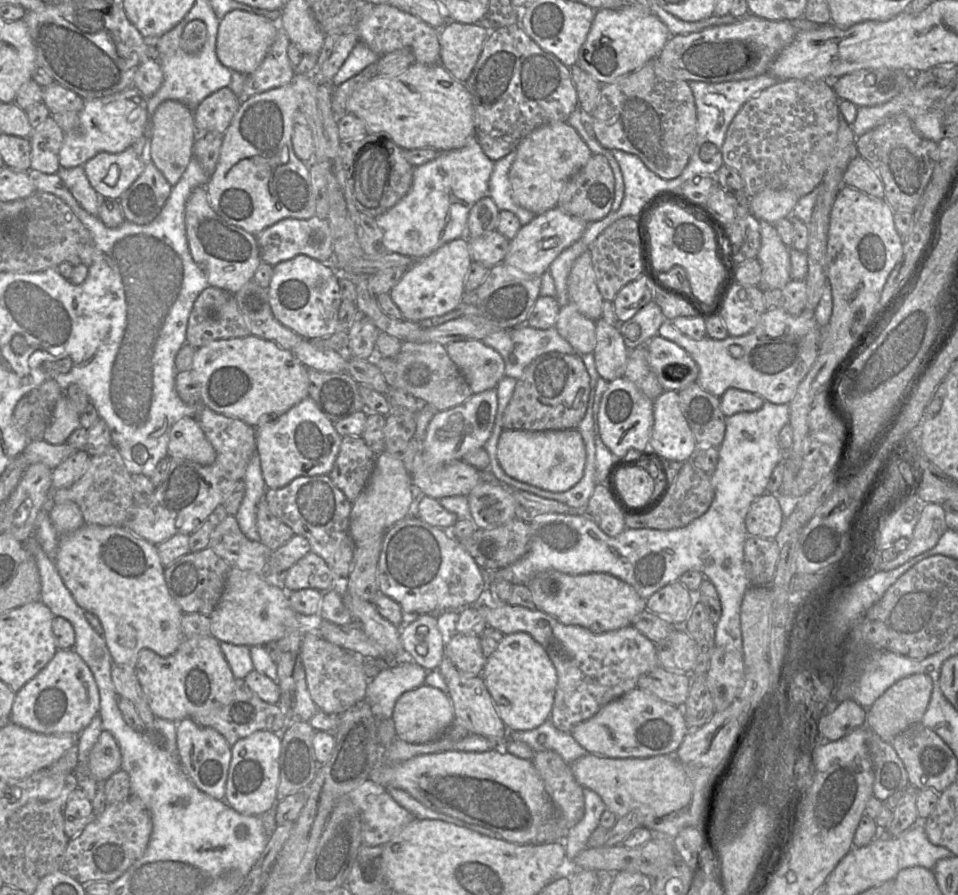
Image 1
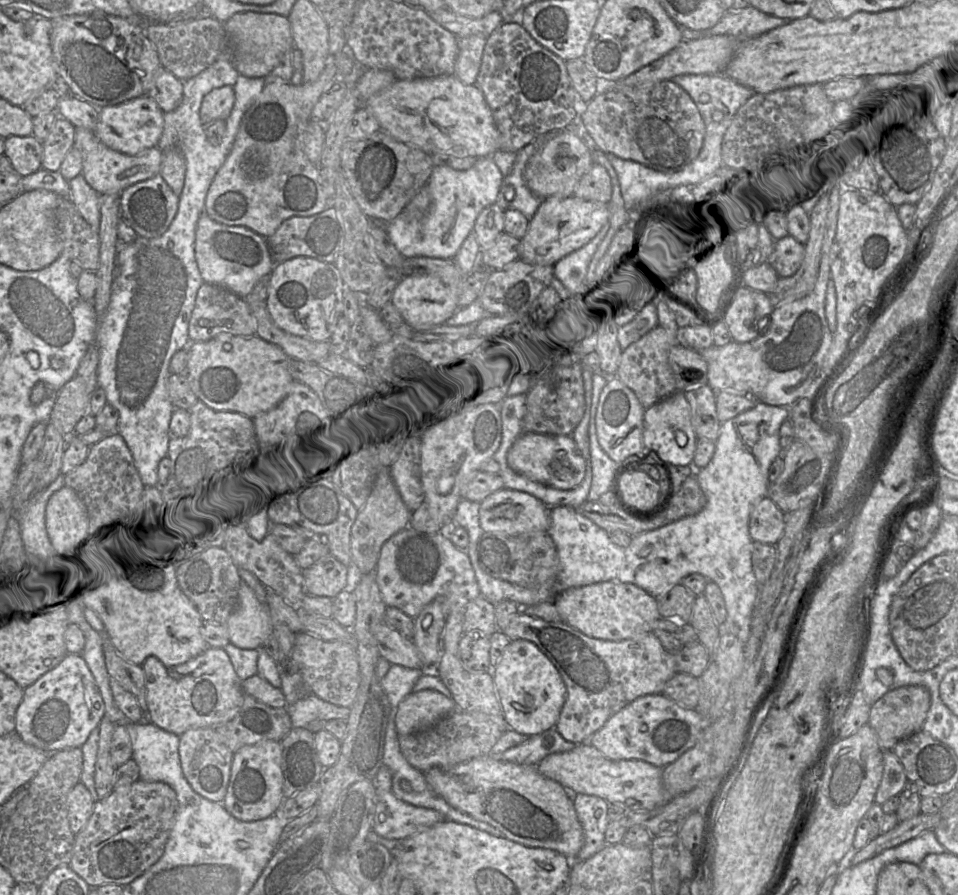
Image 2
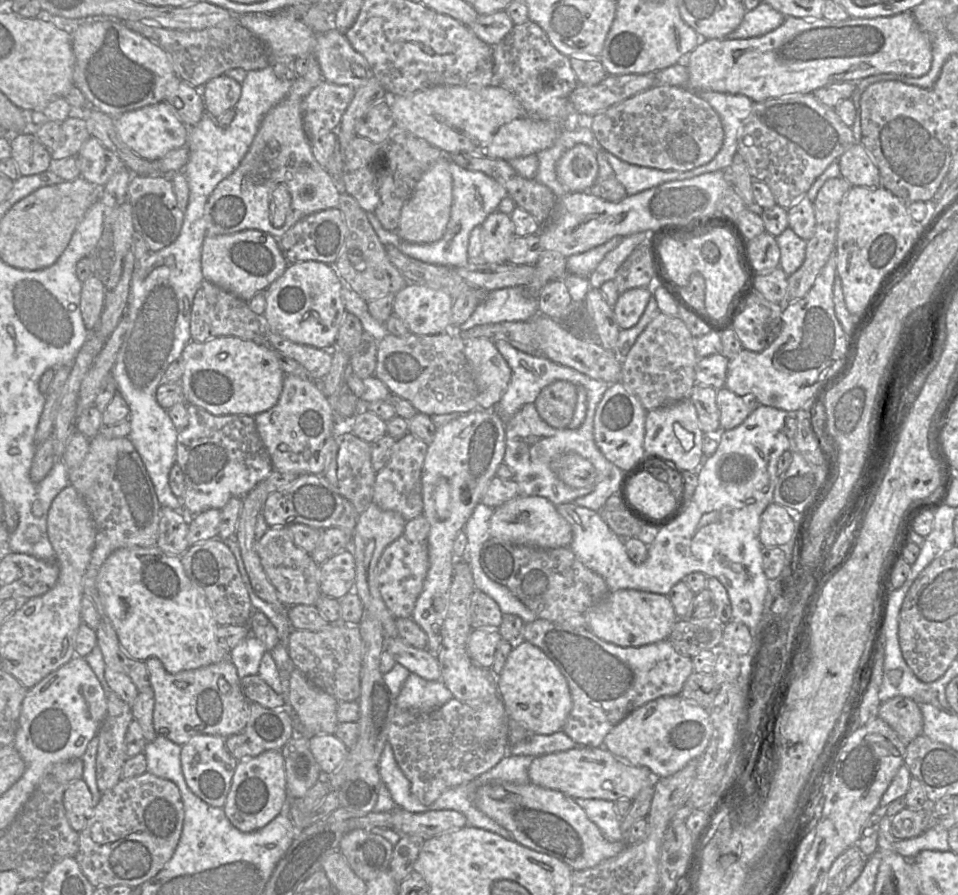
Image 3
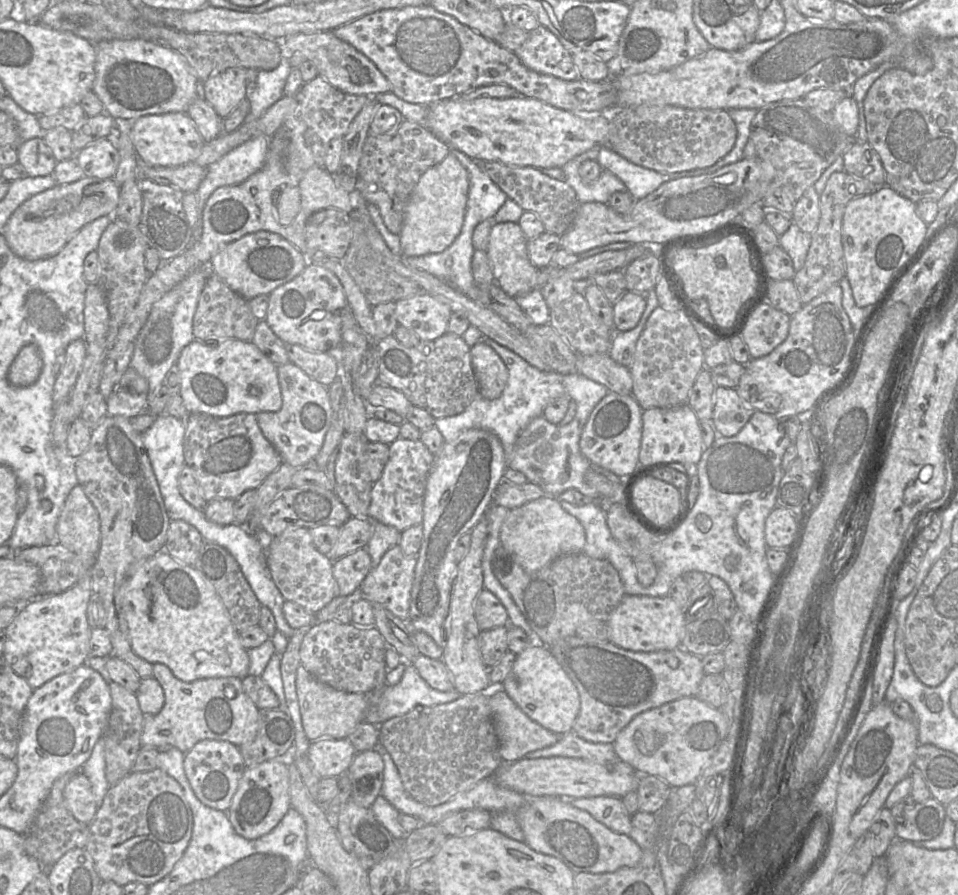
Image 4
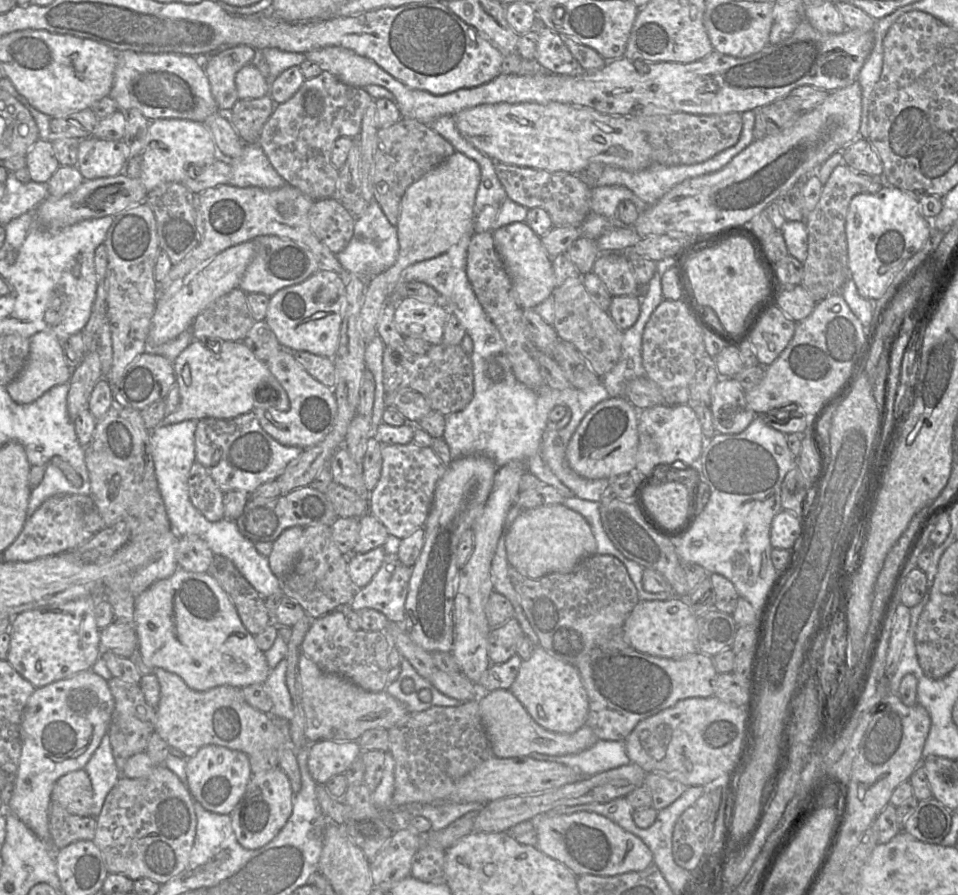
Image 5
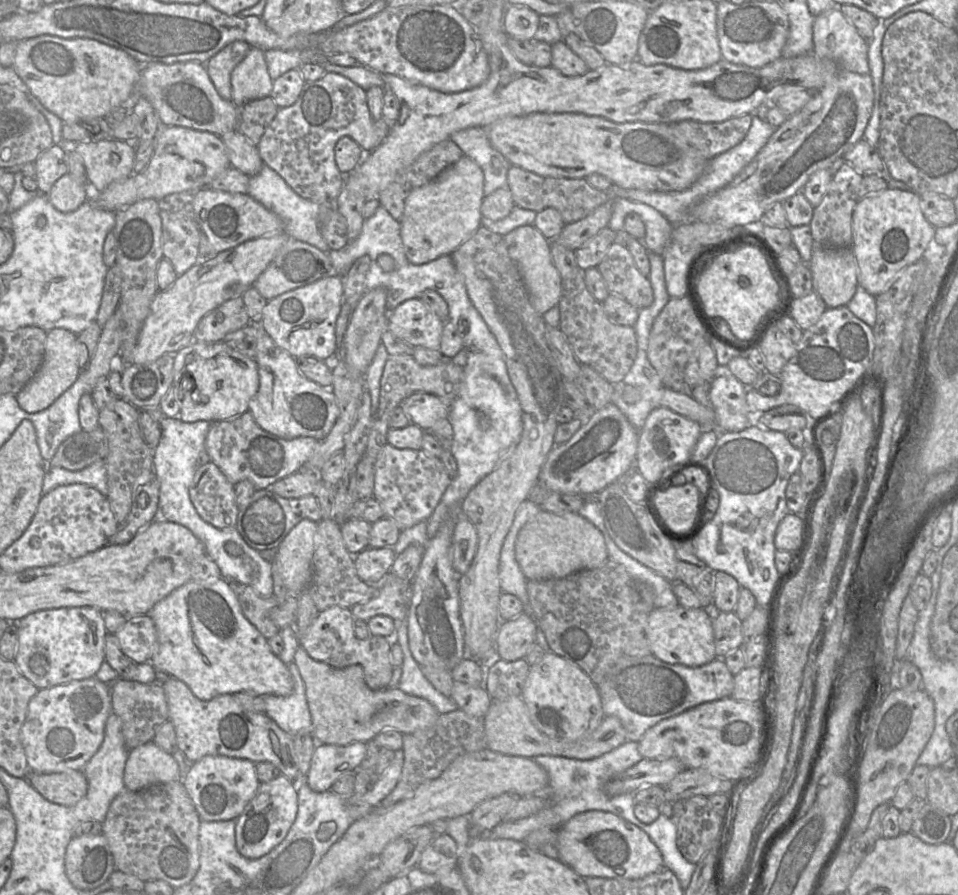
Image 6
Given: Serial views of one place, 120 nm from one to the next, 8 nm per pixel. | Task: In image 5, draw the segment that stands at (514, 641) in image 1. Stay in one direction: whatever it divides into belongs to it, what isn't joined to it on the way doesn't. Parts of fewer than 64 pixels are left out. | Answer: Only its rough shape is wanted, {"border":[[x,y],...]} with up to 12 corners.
{"border":[[541,646],[509,691],[548,731],[586,725],[577,668]]}

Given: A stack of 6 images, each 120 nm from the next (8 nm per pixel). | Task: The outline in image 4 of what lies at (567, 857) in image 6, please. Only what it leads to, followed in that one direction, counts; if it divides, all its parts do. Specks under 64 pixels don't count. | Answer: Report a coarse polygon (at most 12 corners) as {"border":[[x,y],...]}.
{"border":[[570,800],[515,811],[529,847],[574,873],[635,867],[643,849]]}

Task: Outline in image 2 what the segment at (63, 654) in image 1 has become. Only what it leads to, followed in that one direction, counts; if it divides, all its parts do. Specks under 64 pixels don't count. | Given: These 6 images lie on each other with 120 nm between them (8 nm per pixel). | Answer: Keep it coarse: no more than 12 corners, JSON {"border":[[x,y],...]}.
{"border":[[81,653],[24,689],[15,732],[80,748],[105,715]]}

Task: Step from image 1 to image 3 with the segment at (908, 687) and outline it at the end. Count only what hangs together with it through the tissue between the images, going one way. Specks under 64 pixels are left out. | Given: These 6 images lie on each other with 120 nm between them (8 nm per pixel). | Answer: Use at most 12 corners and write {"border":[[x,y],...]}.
{"border":[[910,698],[882,702],[878,717],[905,744],[922,734],[922,712]]}

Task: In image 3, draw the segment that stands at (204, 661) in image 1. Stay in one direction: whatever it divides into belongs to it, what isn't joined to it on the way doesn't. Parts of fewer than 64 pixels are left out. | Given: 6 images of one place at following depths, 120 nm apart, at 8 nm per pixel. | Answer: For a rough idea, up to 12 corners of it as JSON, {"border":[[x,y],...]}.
{"border":[[230,659],[176,674],[145,663],[156,735],[182,746],[246,726]]}

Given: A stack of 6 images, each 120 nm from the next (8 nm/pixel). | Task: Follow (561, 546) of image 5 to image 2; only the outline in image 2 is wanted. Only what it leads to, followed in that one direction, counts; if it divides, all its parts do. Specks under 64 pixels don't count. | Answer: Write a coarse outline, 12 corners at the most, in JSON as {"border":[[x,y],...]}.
{"border":[[504,487],[480,502],[484,532],[547,531],[550,511]]}

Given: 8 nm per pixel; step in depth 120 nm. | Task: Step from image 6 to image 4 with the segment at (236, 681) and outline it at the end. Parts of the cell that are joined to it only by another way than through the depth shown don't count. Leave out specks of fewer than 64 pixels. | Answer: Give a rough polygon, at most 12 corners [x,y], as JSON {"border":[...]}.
{"border":[[165,551],[118,589],[131,648],[183,682],[248,675],[213,585]]}

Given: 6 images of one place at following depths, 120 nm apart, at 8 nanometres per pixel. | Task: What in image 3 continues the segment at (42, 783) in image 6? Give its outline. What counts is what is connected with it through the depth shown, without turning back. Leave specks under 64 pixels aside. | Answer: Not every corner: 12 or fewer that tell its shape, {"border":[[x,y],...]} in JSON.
{"border":[[82,778],[68,785],[63,804],[69,824],[80,832],[95,807]]}

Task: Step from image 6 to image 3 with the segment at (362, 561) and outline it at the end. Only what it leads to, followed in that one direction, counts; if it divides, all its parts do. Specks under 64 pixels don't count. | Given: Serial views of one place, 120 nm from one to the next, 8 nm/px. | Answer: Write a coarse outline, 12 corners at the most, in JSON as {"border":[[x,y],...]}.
{"border":[[350,549],[319,566],[322,595],[340,600],[354,590]]}

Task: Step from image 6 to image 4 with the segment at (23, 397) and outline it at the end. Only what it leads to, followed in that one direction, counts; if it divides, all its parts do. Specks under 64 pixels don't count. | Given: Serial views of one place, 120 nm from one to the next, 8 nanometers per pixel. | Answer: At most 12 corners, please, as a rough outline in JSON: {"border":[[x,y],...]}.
{"border":[[36,344],[21,348],[7,380],[14,387],[35,383],[43,361]]}

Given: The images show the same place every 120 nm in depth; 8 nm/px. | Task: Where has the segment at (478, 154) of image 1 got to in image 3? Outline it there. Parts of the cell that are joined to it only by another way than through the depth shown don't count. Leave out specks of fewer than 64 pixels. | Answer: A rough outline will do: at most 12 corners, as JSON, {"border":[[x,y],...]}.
{"border":[[450,163],[452,206],[443,237],[402,241],[366,212],[382,244],[447,267],[470,262],[471,231],[516,204],[480,171]]}

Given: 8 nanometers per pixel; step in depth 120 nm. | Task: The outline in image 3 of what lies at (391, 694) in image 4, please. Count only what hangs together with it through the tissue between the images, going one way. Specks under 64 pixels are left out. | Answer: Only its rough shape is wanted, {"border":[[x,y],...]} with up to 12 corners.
{"border":[[410,673],[398,711],[431,711],[453,698],[441,680]]}

